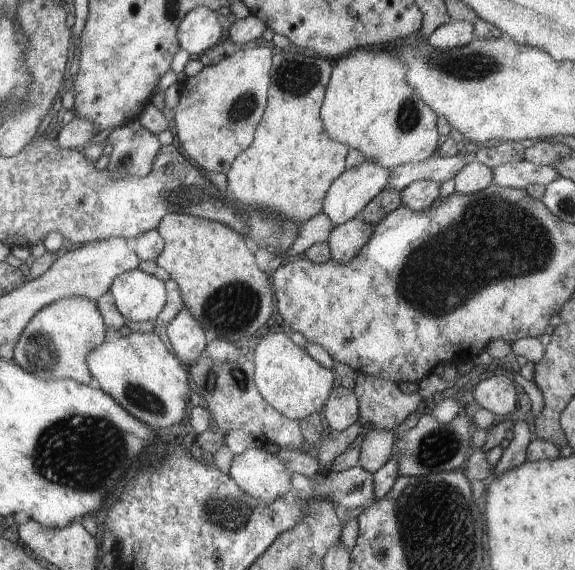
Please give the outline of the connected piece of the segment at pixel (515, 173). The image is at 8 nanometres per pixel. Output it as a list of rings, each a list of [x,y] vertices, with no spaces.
[[[526,160],[513,164],[499,164],[498,167],[492,168],[491,172],[494,174],[491,183],[503,188],[524,189],[529,184],[547,186],[549,182],[559,178],[559,174],[551,166],[535,166]]]

